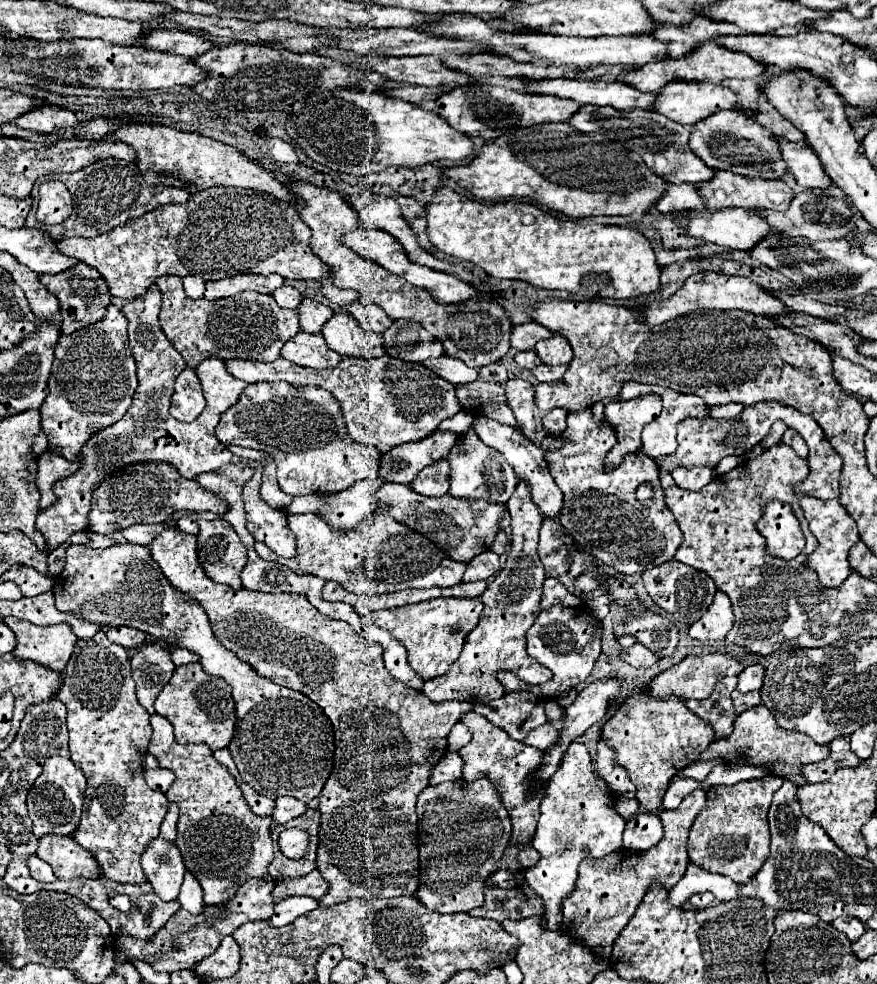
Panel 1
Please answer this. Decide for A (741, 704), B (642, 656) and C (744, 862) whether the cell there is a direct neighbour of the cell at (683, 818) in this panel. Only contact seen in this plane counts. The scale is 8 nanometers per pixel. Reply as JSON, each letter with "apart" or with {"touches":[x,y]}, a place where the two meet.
{"A":"apart","B":"apart","C":{"touches":[691,827]}}

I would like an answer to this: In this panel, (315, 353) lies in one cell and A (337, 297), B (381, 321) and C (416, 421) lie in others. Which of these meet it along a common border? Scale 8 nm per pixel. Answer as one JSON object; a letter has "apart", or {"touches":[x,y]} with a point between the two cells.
{"A":"apart","B":"apart","C":{"touches":[310,367]}}

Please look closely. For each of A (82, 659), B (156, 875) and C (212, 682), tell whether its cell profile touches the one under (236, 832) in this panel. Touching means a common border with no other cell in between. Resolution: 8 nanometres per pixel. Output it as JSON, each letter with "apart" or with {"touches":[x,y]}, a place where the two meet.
{"A":{"touches":[151,733]},"B":{"touches":[181,855]},"C":{"touches":[174,735]}}

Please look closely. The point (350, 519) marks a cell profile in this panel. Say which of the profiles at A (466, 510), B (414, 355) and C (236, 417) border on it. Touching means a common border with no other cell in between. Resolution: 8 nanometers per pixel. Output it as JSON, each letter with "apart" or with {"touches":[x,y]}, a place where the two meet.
{"A":{"touches":[376,497]},"B":"apart","C":{"touches":[335,492]}}

